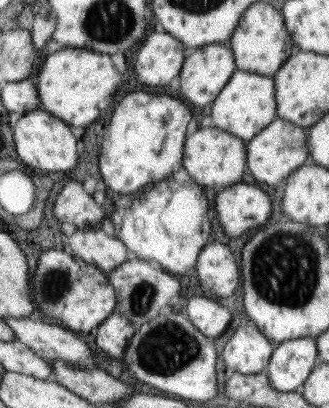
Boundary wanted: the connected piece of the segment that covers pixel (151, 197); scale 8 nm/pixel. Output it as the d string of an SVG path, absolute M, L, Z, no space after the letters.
M169 176L155 183L142 200L134 200L127 208L120 207L111 220L114 237L126 245L139 260L155 263L168 272L184 274L196 268L199 255L210 236L208 198L204 196L198 182L180 184Z

